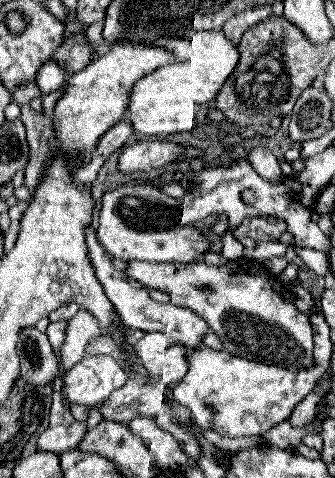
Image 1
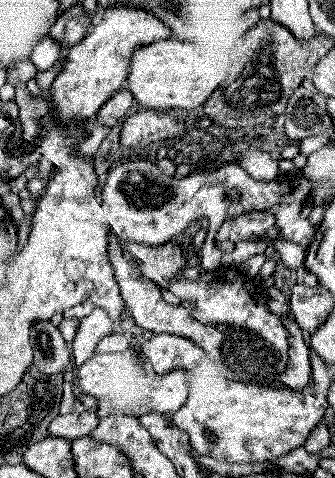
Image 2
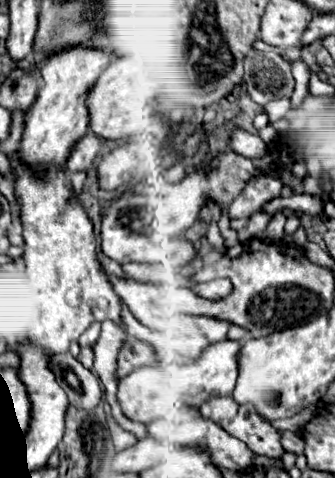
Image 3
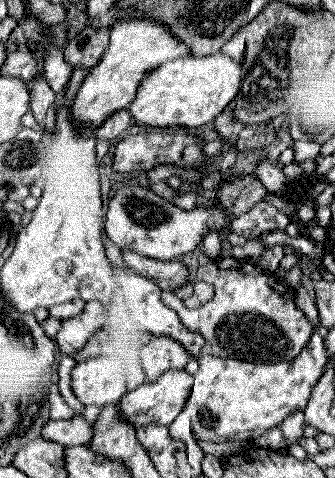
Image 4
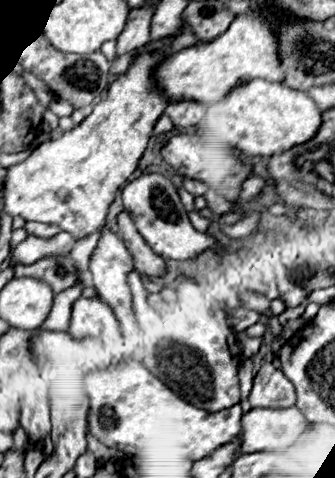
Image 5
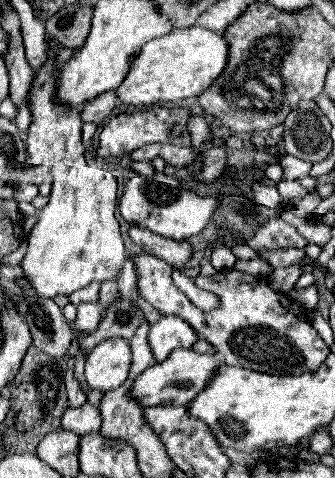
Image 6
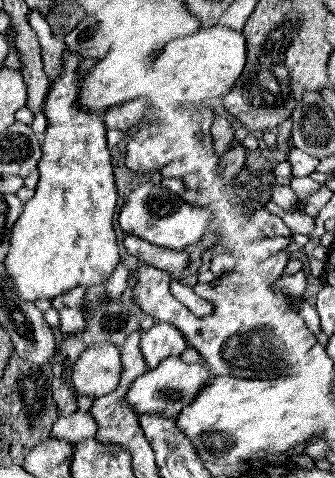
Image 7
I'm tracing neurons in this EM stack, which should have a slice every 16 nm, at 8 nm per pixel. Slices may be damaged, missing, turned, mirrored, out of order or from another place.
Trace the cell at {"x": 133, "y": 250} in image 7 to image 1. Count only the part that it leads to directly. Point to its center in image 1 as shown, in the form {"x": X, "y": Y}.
{"x": 186, "y": 245}

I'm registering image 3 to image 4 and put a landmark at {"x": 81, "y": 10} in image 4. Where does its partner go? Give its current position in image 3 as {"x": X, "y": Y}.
{"x": 3, "y": 53}

